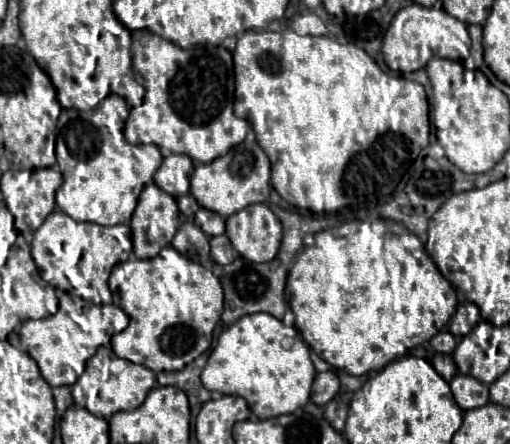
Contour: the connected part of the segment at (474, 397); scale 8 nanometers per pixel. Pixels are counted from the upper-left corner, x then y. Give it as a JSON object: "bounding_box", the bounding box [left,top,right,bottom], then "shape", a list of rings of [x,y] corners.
{"bounding_box":[451,374,489,410],"shape":[[[457,374],[451,382],[451,392],[455,402],[459,404],[461,410],[471,410],[471,408],[479,408],[485,406],[489,402],[489,386],[481,384],[479,380],[475,380],[473,376],[465,376],[465,374]]]}

